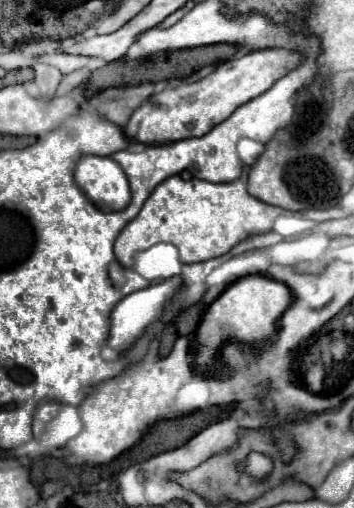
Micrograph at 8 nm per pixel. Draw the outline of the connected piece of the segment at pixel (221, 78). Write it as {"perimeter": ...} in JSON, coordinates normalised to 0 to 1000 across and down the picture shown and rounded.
{"perimeter":[[[737,96],[703,104],[686,100],[658,116],[624,124],[602,144],[573,156],[540,163],[528,159],[500,175],[466,175],[427,187],[398,211],[376,219],[347,258],[359,262],[359,274],[370,281],[381,278],[410,285],[568,270],[613,242],[636,238],[675,207],[766,175],[766,167],[777,167],[788,152],[805,152],[822,136],[833,136],[833,128],[850,128],[856,120],[862,108],[845,96]]]}

